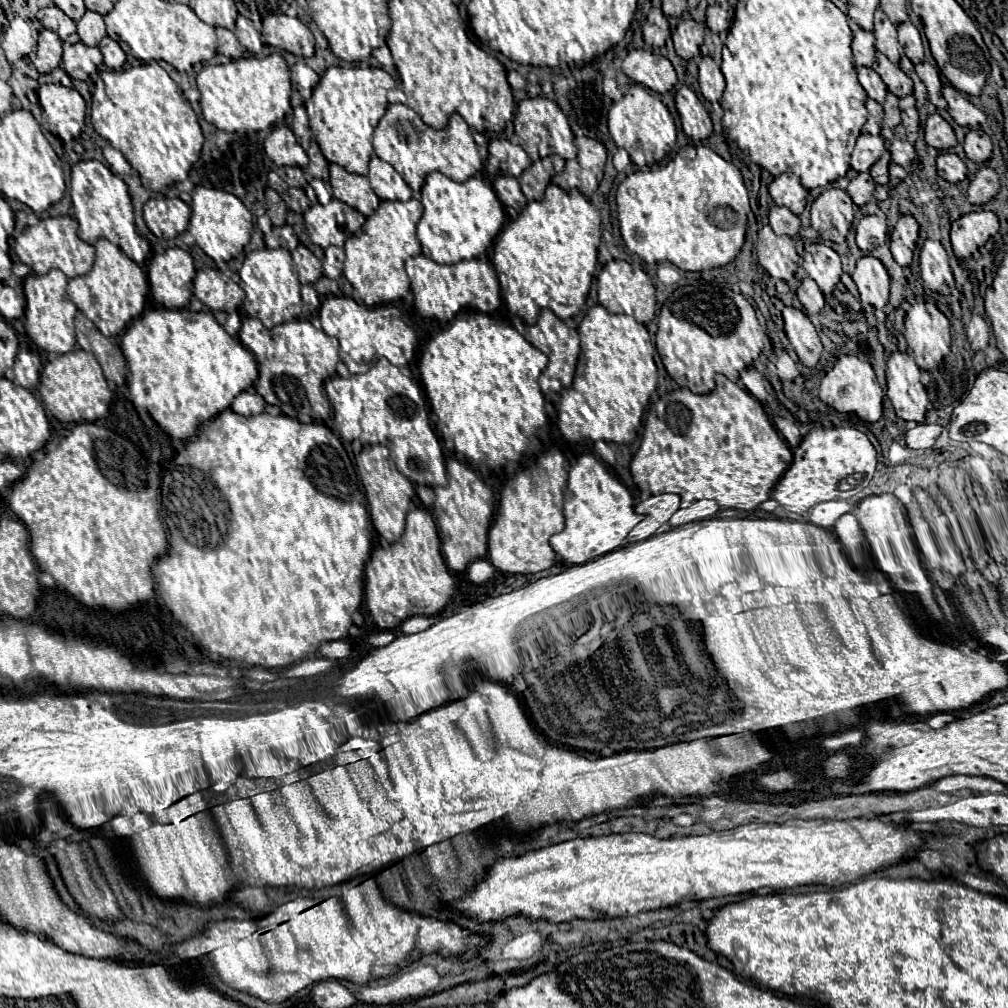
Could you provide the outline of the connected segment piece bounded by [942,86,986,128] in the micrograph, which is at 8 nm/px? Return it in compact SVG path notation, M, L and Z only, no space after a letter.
M944 86L942 96L948 102L948 112L950 116L960 124L960 126L968 126L968 128L978 128L986 122L986 114L972 104L960 90L956 90L954 86Z

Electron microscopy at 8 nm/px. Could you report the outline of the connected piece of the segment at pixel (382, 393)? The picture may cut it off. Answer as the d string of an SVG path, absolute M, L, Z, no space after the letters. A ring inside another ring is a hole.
M380 358L366 374L356 374L350 378L330 378L326 382L326 394L334 408L334 420L340 426L340 436L346 442L360 440L362 444L384 444L388 442L390 458L398 470L408 476L414 484L424 484L430 488L446 486L446 468L442 468L444 456L436 434L430 428L426 396L418 382L404 376L386 358ZM416 404L416 412L414 412ZM416 416L416 430L414 430ZM378 422L384 422L378 430Z

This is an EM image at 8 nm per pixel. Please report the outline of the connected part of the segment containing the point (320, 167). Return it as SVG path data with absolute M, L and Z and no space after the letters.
M312 140L312 144L310 144L308 158L310 158L310 162L308 162L308 166L306 166L308 174L314 176L314 178L318 178L318 180L328 182L328 160L322 156L322 152L320 152L320 148L318 148L318 144L316 144L314 140Z

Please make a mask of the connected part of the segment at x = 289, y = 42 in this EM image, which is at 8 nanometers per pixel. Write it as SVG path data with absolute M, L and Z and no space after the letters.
M274 14L264 18L262 36L266 44L292 52L294 56L302 58L314 56L316 40L308 26L304 26L298 18L290 18L286 14Z

